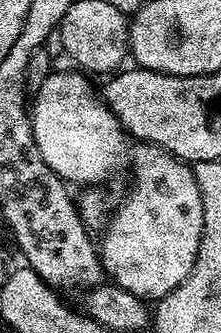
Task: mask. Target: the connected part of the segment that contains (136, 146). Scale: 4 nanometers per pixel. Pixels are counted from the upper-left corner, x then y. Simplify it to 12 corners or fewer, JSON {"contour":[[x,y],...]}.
{"contour":[[49,73],[38,151],[79,187],[132,165],[98,241],[111,284],[184,282],[204,216],[195,168],[136,140],[97,86]]}

